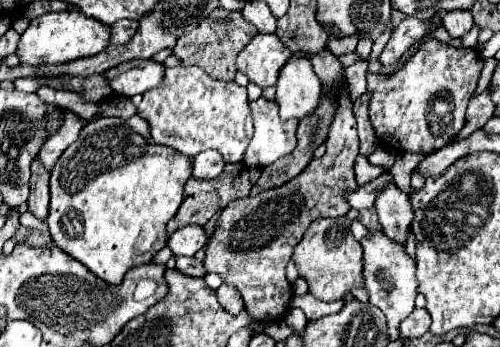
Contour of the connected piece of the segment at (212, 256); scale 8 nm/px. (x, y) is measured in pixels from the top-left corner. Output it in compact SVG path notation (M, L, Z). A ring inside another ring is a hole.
M324 48L318 54L294 52L294 56L308 56L316 76L320 78L326 94L334 96L336 114L330 124L326 138L326 154L322 158L310 160L306 170L282 184L280 188L266 190L258 196L248 196L230 202L214 226L214 238L206 250L204 266L206 272L214 272L222 282L238 288L244 300L244 308L254 318L254 322L280 322L290 310L292 284L286 280L286 264L290 260L292 248L300 242L306 228L318 218L344 216L350 206L344 198L346 190L356 190L354 180L354 160L358 156L358 136L356 120L352 114L352 102L348 98L348 84L344 76L344 66L340 60Z

